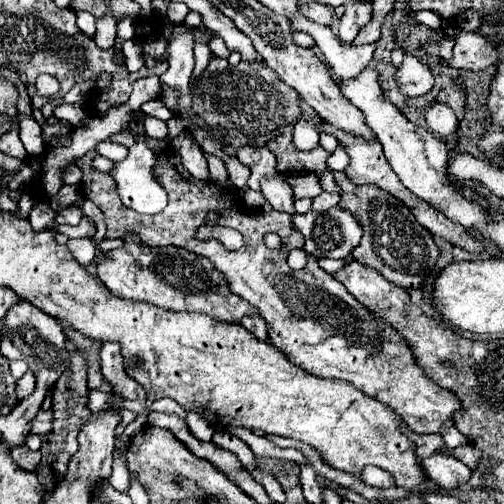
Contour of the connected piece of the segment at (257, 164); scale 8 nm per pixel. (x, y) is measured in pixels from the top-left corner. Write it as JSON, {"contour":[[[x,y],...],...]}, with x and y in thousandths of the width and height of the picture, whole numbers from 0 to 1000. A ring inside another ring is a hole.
{"contour":[[[480,290],[468,302],[472,317],[488,329],[500,333],[500,349],[492,353],[492,369],[500,377],[516,377],[516,353],[520,349],[540,349],[548,341],[548,310],[536,302],[528,290]]]}

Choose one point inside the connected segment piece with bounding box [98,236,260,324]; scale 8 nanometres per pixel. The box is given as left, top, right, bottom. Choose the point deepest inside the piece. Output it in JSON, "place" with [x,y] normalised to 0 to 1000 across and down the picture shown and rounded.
{"place":[339,552]}

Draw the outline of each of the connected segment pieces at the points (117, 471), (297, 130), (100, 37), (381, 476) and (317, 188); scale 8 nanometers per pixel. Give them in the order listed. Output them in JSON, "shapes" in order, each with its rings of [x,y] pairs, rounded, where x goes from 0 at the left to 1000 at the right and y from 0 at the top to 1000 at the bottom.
{"shapes":[[[[224,897],[226,917],[224,935],[216,958],[240,976],[256,974],[256,937],[250,921],[244,919],[238,899]]],[[[591,198],[591,210],[599,214],[599,230],[583,246],[583,286],[587,286],[587,294],[611,298],[631,286],[635,230],[603,198]]],[[[202,32],[202,40],[190,44],[190,71],[187,83],[198,95],[222,95],[230,79],[230,44],[222,32]]],[[[726,925],[726,933],[718,933],[718,956],[750,964],[750,968],[774,968],[774,964],[782,964],[778,944],[766,940],[754,929],[742,929],[742,925]]],[[[583,345],[571,349],[571,365],[579,369],[583,397],[595,393],[627,393],[639,381],[635,357],[627,345]]]]}

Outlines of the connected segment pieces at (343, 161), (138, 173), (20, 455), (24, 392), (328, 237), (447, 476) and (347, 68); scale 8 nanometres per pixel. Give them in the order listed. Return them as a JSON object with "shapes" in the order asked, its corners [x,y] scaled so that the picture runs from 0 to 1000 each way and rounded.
{"shapes":[[[[671,286],[671,294],[659,302],[659,310],[651,313],[651,333],[683,333],[690,325],[690,310],[687,298],[679,294],[679,286]]],[[[282,270],[278,278],[258,294],[250,317],[242,321],[230,321],[226,333],[214,341],[226,357],[230,357],[230,373],[234,373],[234,385],[242,393],[242,401],[278,421],[278,425],[313,425],[329,413],[333,405],[333,385],[329,385],[329,373],[321,373],[321,365],[313,365],[310,349],[306,349],[306,333],[310,333],[310,310],[306,302],[286,286]]],[[[32,885],[20,893],[20,905],[28,905],[28,917],[40,925],[40,929],[52,929],[56,937],[71,937],[75,921],[79,921],[79,897],[63,897],[56,893],[52,885]]],[[[56,734],[56,738],[36,754],[36,762],[32,762],[32,782],[36,782],[36,790],[52,790],[52,786],[60,786],[60,782],[67,778],[67,770],[71,770],[71,746]]],[[[659,413],[651,421],[611,421],[611,425],[583,425],[579,429],[583,448],[599,460],[607,484],[603,496],[619,504],[623,512],[690,512],[694,500],[710,488],[718,472],[718,452],[702,437],[694,421],[683,421],[675,413]]],[[[865,893],[861,901],[837,909],[833,921],[877,972],[901,972],[925,960],[937,940],[921,917],[877,893]]],[[[607,32],[579,36],[579,56],[611,63],[627,79],[627,91],[635,95],[639,111],[647,115],[659,147],[671,155],[710,151],[714,139],[734,127],[738,107],[742,107],[746,87],[750,87],[750,83],[722,87],[722,91],[679,87],[651,52],[635,52],[635,48],[611,40]]]]}

